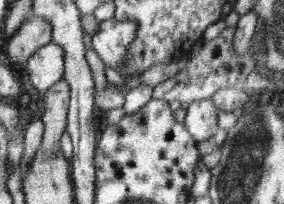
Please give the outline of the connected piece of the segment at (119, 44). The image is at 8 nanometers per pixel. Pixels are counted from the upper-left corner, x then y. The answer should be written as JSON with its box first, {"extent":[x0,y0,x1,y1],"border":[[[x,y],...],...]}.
{"extent":[92,17,137,77],"border":[[[115,17],[98,22],[98,28],[92,35],[92,49],[101,61],[113,70],[132,77],[125,71],[123,61],[125,52],[134,40],[137,25],[133,21],[120,21]]]}

